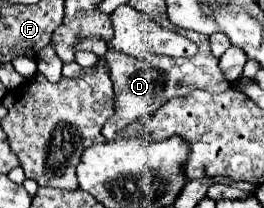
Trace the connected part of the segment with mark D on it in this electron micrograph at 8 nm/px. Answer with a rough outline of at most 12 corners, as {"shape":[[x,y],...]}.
{"shape":[[209,36],[193,58],[107,50],[115,114],[105,140],[195,88],[223,92]]}

